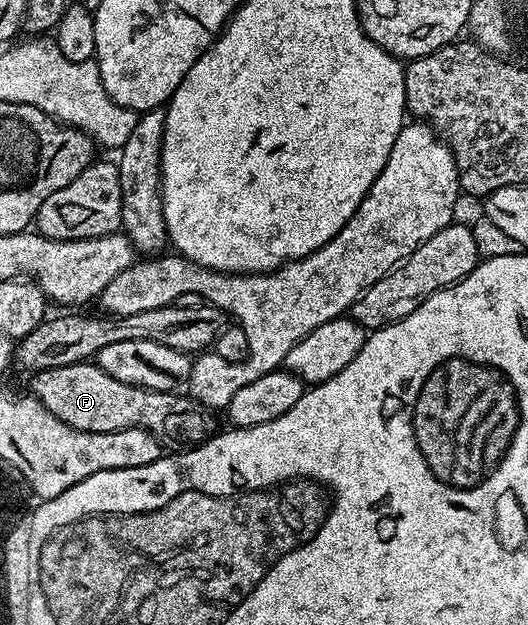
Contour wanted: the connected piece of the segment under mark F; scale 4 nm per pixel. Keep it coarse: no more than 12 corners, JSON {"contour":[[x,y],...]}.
{"contour":[[86,360],[32,375],[43,408],[83,432],[143,428],[200,444],[210,411],[123,384]]}

